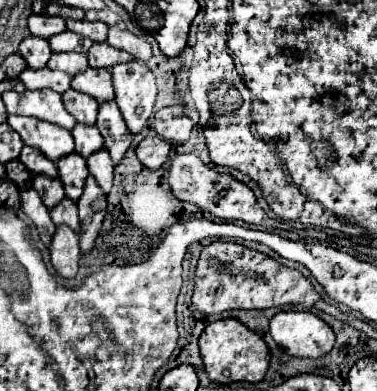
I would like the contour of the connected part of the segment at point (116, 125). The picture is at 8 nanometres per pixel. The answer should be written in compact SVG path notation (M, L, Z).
M114 100L100 104L96 126L104 138L104 146L108 148L110 158L114 162L122 160L132 142L132 134L130 134L128 126L118 110L118 104Z

